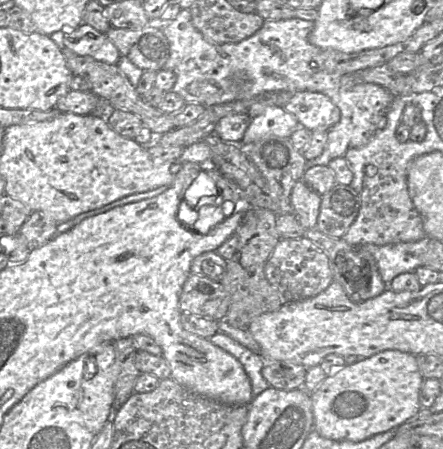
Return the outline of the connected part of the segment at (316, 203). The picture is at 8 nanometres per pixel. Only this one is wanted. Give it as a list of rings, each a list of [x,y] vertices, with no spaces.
[[[303,180],[293,187],[290,202],[294,214],[304,228],[317,228],[322,196],[312,190]]]

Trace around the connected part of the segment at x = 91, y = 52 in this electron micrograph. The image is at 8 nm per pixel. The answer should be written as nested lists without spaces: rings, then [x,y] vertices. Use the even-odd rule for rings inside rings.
[[[83,22],[74,30],[64,31],[59,35],[58,41],[78,56],[89,56],[107,64],[117,65],[121,57],[105,34]]]

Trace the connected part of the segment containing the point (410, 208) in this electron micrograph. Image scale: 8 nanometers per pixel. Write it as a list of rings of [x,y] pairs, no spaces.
[[[388,167],[377,168],[374,176],[365,174],[358,216],[341,238],[351,246],[364,244],[383,246],[401,242],[416,242],[425,236],[421,216],[409,195],[407,172]]]

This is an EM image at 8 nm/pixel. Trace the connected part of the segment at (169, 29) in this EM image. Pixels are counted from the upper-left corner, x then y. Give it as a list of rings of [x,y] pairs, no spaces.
[[[181,9],[177,17],[168,25],[163,26],[161,28],[162,32],[166,36],[169,46],[170,46],[170,56],[169,59],[167,60],[164,69],[172,70],[175,75],[176,75],[176,82],[171,89],[171,92],[174,92],[178,95],[180,95],[186,105],[187,104],[201,104],[205,107],[210,107],[218,104],[223,104],[223,103],[228,103],[228,102],[233,102],[233,101],[241,101],[241,100],[248,100],[252,99],[254,97],[257,97],[258,95],[265,93],[265,92],[276,92],[276,91],[316,91],[320,92],[322,94],[325,94],[330,98],[330,100],[340,109],[341,112],[341,118],[339,122],[334,125],[333,127],[328,129],[328,138],[327,138],[327,143],[326,146],[320,156],[318,156],[315,159],[312,160],[307,160],[306,165],[305,165],[305,171],[308,170],[309,168],[317,165],[321,166],[328,166],[329,162],[333,160],[334,158],[337,157],[345,157],[345,154],[347,150],[351,148],[357,148],[357,147],[362,147],[366,145],[369,140],[372,138],[372,136],[375,134],[377,131],[377,122],[378,122],[378,117],[381,114],[384,114],[386,116],[386,111],[388,108],[391,106],[395,96],[385,89],[384,87],[374,84],[374,83],[368,83],[365,82],[361,77],[358,76],[358,74],[353,74],[353,73],[346,73],[346,74],[335,74],[335,73],[328,73],[322,70],[318,70],[316,68],[312,68],[311,66],[311,61],[313,58],[319,54],[322,49],[319,47],[311,44],[308,41],[308,36],[311,33],[311,31],[314,28],[314,21],[309,21],[309,20],[303,20],[299,19],[297,17],[291,18],[291,19],[284,19],[284,20],[264,20],[262,27],[254,33],[252,36],[240,41],[239,43],[227,43],[227,44],[214,44],[209,41],[207,41],[203,35],[193,26],[192,21],[191,21],[191,13],[189,9]]]

